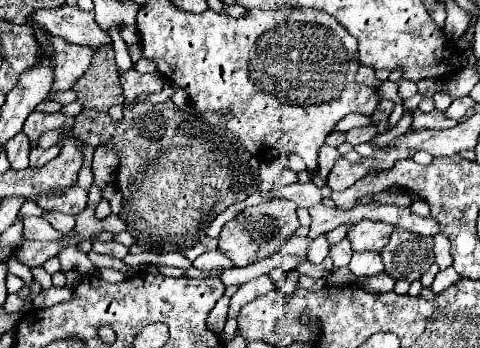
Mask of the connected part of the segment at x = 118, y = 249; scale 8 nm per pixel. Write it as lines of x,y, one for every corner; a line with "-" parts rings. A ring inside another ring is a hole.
94,240
92,250
98,252
98,254
110,254
110,256
114,256
114,258
124,258
124,256
128,254
128,248
126,248
124,244
120,244
120,242
114,242
114,240
110,240
110,242

